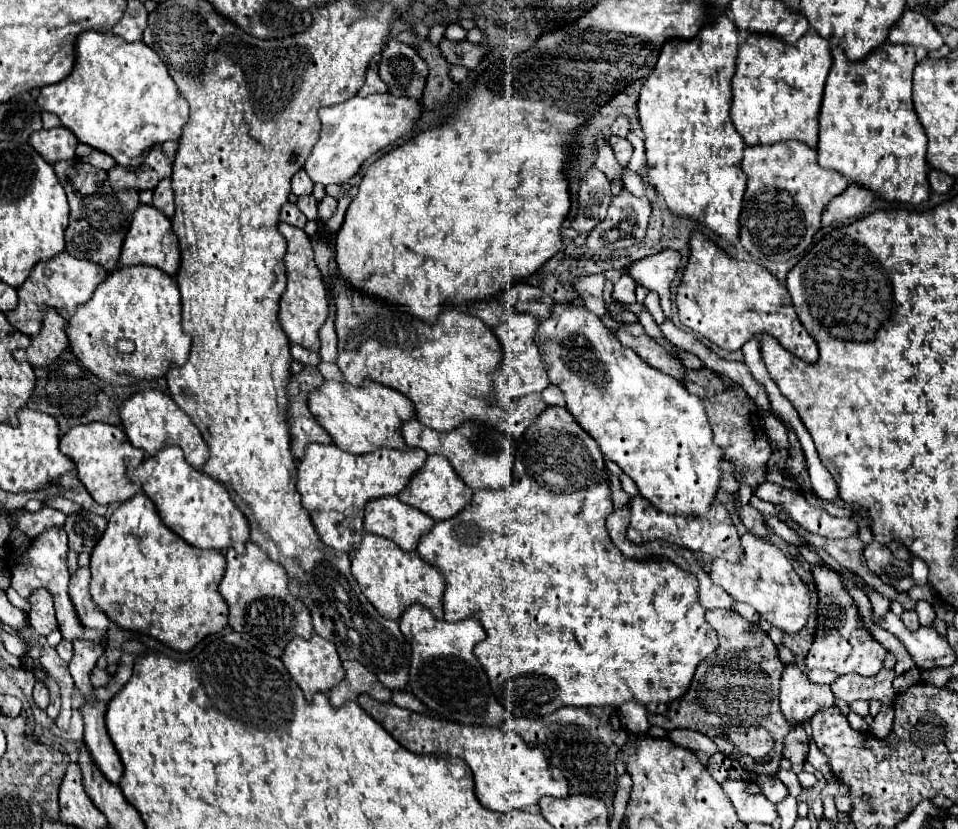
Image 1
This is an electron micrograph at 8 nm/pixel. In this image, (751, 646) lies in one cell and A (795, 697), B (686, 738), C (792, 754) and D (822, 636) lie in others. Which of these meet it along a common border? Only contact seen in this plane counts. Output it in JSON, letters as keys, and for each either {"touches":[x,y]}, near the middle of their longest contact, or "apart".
{"A":{"touches":[778,700]},"B":{"touches":[693,730]},"C":{"touches":[785,736]},"D":"apart"}

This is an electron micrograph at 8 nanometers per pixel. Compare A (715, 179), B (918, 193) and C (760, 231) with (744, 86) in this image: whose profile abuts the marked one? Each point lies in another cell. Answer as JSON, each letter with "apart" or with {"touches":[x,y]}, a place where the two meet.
{"A":{"touches":[732,97]},"B":{"touches":[821,103]},"C":{"touches":[784,141]}}

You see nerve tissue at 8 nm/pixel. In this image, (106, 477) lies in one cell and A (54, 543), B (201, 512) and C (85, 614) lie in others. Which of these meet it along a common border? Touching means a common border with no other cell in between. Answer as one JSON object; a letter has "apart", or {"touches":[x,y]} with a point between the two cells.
{"A":"apart","B":{"touches":[132,479]},"C":"apart"}

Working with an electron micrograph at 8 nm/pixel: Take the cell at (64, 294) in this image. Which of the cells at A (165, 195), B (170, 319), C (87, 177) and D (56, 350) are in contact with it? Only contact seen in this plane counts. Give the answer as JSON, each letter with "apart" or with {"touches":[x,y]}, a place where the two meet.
{"A":"apart","B":{"touches":[88,300]},"C":{"touches":[87,260]},"D":{"touches":[42,318]}}

